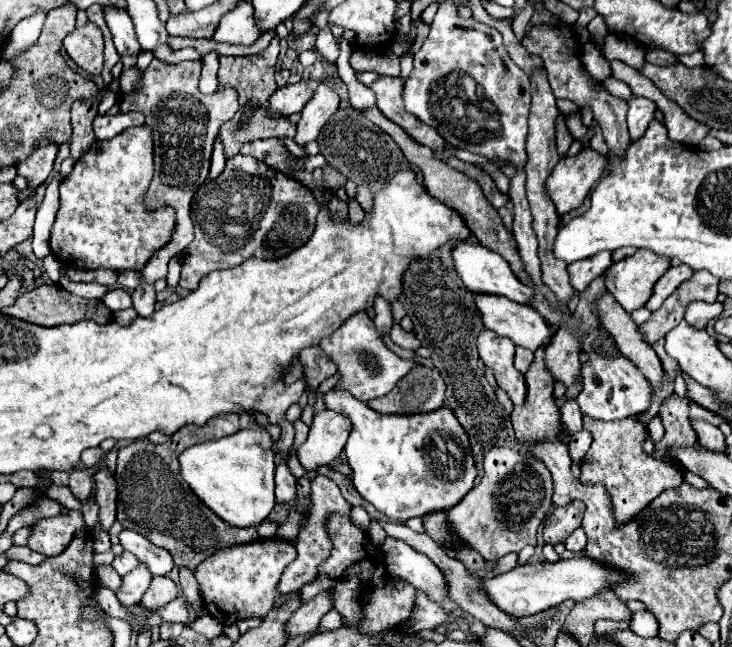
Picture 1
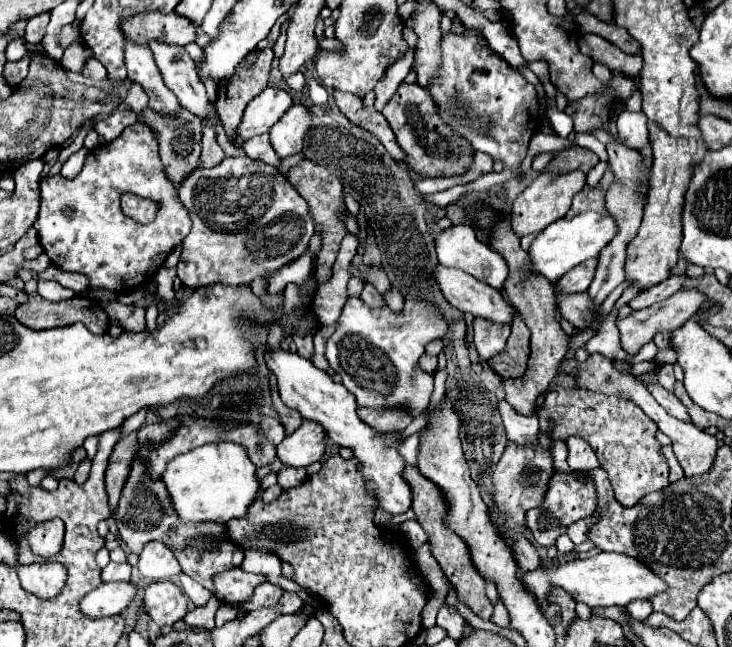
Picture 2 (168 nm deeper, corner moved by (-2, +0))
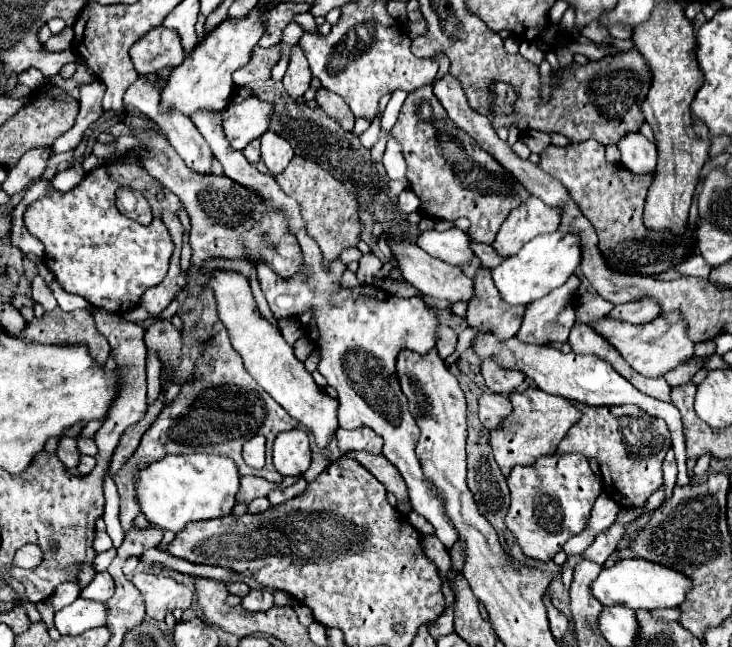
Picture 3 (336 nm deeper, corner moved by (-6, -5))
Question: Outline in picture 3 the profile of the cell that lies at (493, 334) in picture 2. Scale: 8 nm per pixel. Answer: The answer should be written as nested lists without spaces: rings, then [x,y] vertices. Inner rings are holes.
[[[486,268],[476,274],[474,290],[476,294],[474,302],[468,302],[466,322],[476,330],[476,336],[492,334],[498,340],[514,338],[524,318],[524,306],[506,304]]]

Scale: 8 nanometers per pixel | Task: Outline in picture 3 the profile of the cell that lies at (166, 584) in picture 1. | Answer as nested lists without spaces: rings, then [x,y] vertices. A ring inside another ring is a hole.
[[[138,572],[132,578],[132,584],[142,592],[144,602],[146,602],[146,614],[160,624],[164,622],[168,612],[174,612],[176,608],[188,610],[194,598],[194,592],[176,582],[174,578],[166,576],[154,576],[154,574],[144,574]]]

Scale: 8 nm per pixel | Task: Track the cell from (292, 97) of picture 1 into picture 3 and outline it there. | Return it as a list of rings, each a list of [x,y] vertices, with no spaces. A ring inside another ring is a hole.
[[[256,96],[246,98],[246,102],[242,102],[240,106],[224,108],[224,130],[234,150],[242,150],[254,138],[260,138],[268,130],[274,112],[276,108],[272,102],[260,100]]]

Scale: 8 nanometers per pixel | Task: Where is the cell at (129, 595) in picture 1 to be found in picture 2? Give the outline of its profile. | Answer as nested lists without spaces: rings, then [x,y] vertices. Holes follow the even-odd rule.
[[[128,581],[124,583],[102,583],[98,589],[90,591],[82,601],[80,609],[90,619],[102,619],[118,615],[136,597],[136,587]]]

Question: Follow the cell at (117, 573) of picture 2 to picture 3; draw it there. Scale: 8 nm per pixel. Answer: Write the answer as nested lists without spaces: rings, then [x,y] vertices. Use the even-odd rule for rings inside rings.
[[[100,572],[94,576],[90,586],[80,592],[80,596],[90,598],[90,600],[98,600],[98,602],[108,602],[112,598],[114,590],[116,590],[114,578],[108,572]]]

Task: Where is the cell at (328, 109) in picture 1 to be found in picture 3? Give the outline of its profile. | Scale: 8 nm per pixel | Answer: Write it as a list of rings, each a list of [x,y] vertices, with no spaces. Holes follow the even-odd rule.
[[[268,130],[266,134],[262,134],[260,142],[262,142],[260,150],[262,150],[264,164],[268,166],[268,170],[274,176],[280,174],[290,164],[290,160],[294,158],[294,148],[290,146],[290,142],[286,142],[286,138],[278,136],[272,130]]]

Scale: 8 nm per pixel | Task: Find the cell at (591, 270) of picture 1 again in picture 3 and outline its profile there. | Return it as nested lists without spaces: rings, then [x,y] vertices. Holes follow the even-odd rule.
[[[568,278],[558,290],[546,294],[538,302],[526,306],[524,322],[516,334],[520,342],[528,344],[548,344],[566,342],[570,328],[576,322],[574,294],[580,288],[580,278]]]

